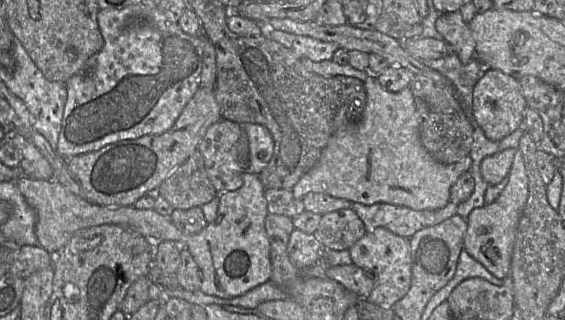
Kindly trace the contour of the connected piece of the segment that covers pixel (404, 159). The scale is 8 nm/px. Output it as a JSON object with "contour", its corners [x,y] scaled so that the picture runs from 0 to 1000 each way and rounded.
{"contour":[[[653,231],[642,256],[650,316],[639,372],[609,388],[591,416],[558,519],[517,588],[520,622],[533,625],[542,606],[554,600],[651,641],[687,634],[731,656],[773,656],[788,647],[796,628],[796,591],[802,575],[819,541],[830,538],[834,494],[825,491],[804,513],[772,503],[745,444],[743,363],[726,275],[690,288],[673,266],[660,231]]]}

